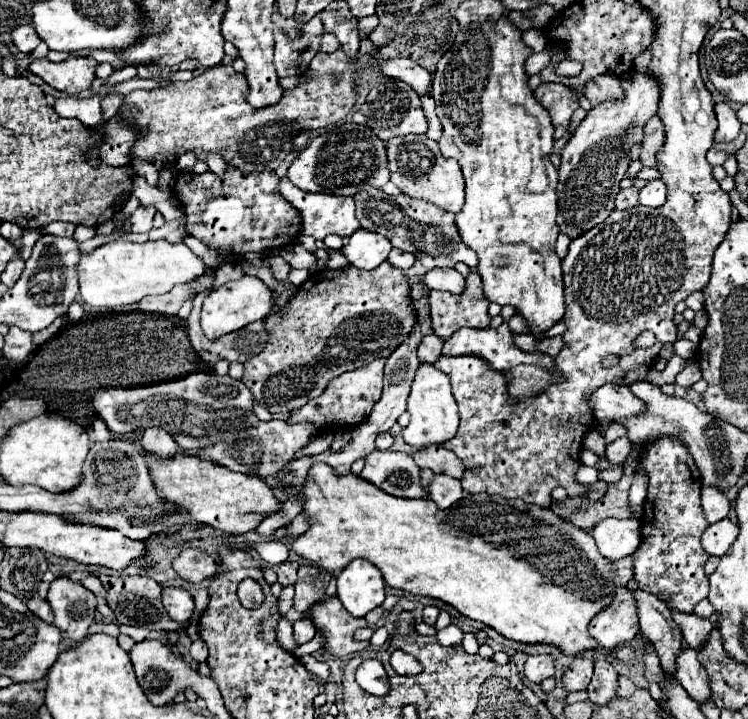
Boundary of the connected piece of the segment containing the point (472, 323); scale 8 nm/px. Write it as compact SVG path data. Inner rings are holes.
M477 271L467 275L465 291L455 295L449 291L431 291L429 309L433 333L447 339L461 327L485 329L491 323L487 313L487 297L483 293L483 281Z

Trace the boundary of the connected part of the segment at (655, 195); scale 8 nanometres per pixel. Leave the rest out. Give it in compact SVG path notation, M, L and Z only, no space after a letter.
M661 179L649 181L641 193L639 193L639 205L647 205L647 207L661 207L665 203L667 197L667 189L665 183Z

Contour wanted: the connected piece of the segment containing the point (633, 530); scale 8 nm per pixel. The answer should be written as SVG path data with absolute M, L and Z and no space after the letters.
M635 517L603 519L595 525L591 535L595 537L599 553L609 561L617 561L637 551L641 543L641 521Z

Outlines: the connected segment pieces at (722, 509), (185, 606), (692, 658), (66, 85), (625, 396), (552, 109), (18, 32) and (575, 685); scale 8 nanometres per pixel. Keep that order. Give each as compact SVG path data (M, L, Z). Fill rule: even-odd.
M703 485L703 489L701 489L701 507L703 507L705 519L709 523L713 523L713 521L719 521L719 519L727 517L729 499L719 489Z
M165 587L163 589L163 607L169 617L177 623L187 623L193 615L195 603L193 597L181 587Z
M683 643L675 659L675 665L677 665L675 677L681 681L689 697L693 697L695 701L705 701L711 697L709 685L707 685L707 673L703 665L697 661L697 651L693 647Z
M69 57L61 63L35 59L27 69L39 75L53 89L65 91L67 95L79 95L91 87L97 65L99 63L93 57Z
M607 383L599 387L591 397L591 407L597 417L597 421L617 421L617 419L629 419L645 413L647 403L631 393L629 387Z
M541 83L535 89L535 97L551 113L551 119L555 125L555 139L563 137L569 131L571 115L579 107L577 95L563 83Z
M21 25L19 29L13 29L11 39L13 39L13 43L17 45L17 49L21 53L31 53L41 43L41 39L39 39L33 25Z
M577 655L563 675L563 685L567 691L587 689L593 677L593 659L589 655Z

